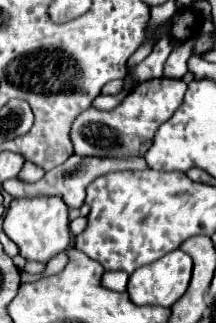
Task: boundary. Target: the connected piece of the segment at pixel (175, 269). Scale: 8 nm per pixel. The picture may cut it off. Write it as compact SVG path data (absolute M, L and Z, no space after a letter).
M176 249L160 257L158 261L144 265L136 269L128 279L128 295L130 301L136 305L160 305L160 307L172 307L188 289L192 275L192 259L184 251Z

